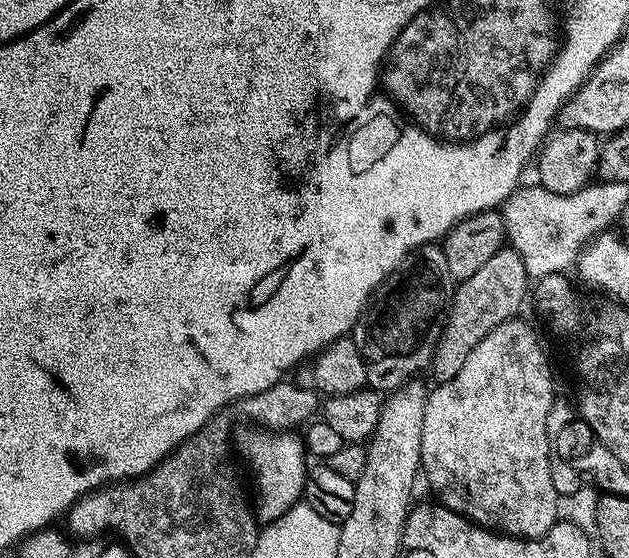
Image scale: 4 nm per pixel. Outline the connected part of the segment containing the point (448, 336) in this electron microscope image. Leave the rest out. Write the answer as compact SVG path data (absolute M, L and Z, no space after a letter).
M504 246L488 258L482 269L476 270L471 278L459 281L454 291L453 302L442 328L441 342L431 360L430 372L437 383L456 378L457 371L464 366L465 359L476 348L476 343L491 333L496 325L513 319L530 290L530 279L521 256L510 246Z

